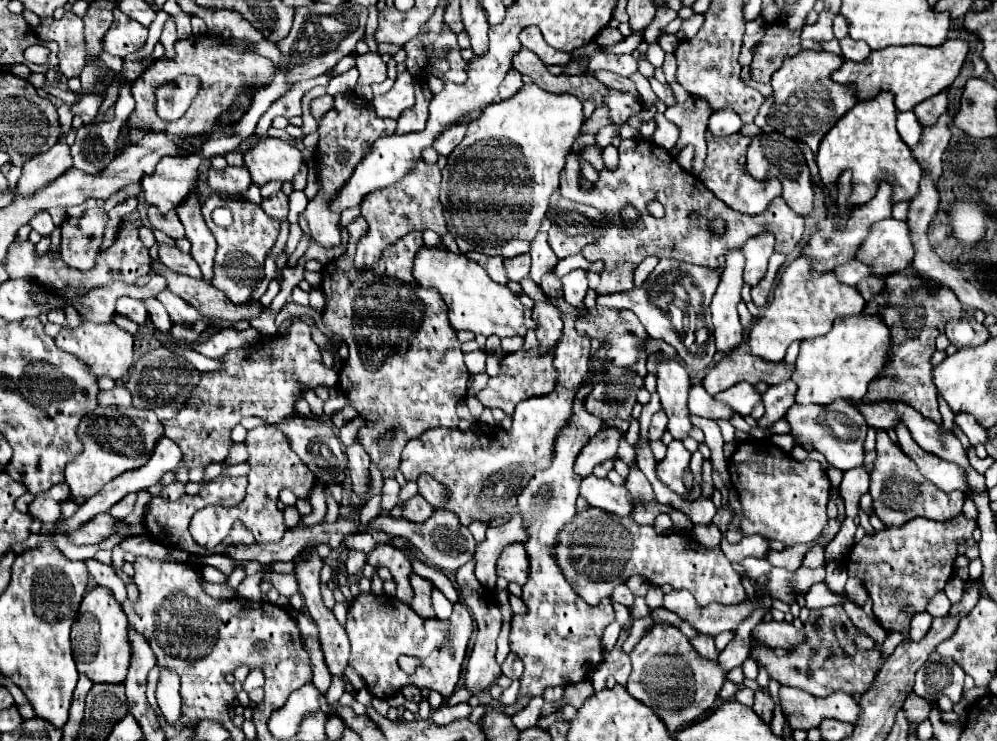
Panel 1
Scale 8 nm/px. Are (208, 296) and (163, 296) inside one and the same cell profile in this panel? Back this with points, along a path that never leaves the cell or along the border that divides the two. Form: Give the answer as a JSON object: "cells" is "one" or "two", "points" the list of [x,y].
{"cells":"two","points":[[167,289],[177,294],[177,296],[183,298],[183,300],[186,300],[189,304],[191,304],[191,306],[198,308],[201,315]]}

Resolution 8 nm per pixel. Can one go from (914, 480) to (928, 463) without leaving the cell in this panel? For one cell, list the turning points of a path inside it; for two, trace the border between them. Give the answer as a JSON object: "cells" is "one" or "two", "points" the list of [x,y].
{"cells":"two","points":[[899,446],[903,452],[906,452],[918,464],[923,476],[935,484],[937,488],[948,493],[958,490],[967,495]]}

